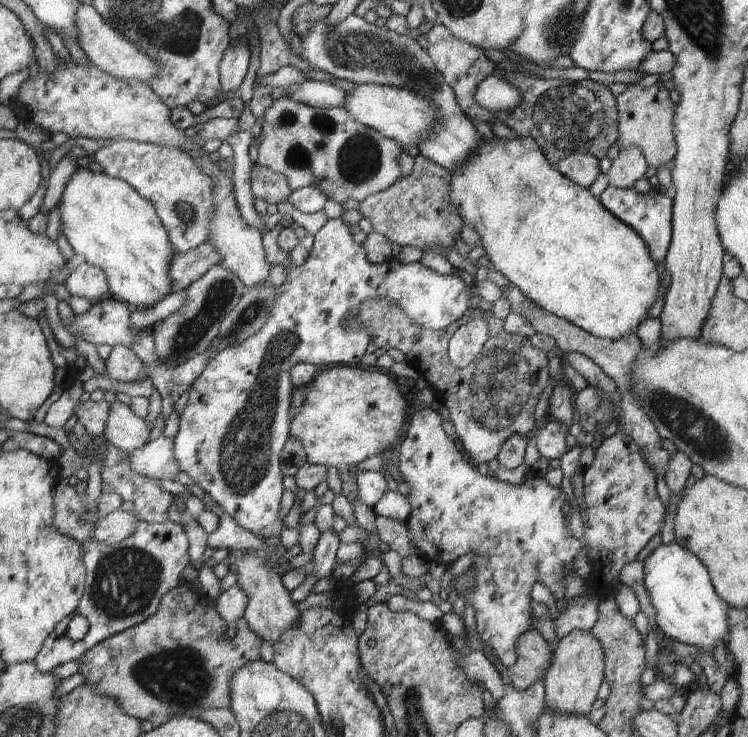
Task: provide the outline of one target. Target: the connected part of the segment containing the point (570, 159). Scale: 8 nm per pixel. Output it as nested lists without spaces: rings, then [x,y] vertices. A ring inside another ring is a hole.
[[[571,152],[566,158],[559,159],[556,168],[572,182],[588,189],[601,172],[598,163],[599,160],[591,154]]]

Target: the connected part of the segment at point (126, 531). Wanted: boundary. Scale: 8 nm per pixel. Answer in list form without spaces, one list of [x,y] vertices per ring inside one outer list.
[[[118,509],[96,521],[90,539],[105,545],[115,545],[133,533],[139,522],[133,511]]]

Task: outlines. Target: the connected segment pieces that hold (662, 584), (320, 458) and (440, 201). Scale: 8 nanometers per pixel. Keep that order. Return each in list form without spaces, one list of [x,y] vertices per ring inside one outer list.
[[[662,542],[653,551],[645,552],[643,585],[655,608],[656,626],[671,639],[713,652],[716,643],[725,642],[729,629],[727,610],[729,604],[714,590],[706,567],[681,544]]]
[[[335,365],[321,368],[308,384],[294,387],[289,406],[289,436],[300,442],[307,462],[342,470],[392,448],[393,440],[398,438],[409,415],[408,401],[398,391],[396,380],[388,372],[376,368],[360,369],[350,365]]]
[[[422,155],[415,158],[412,174],[398,179],[391,187],[365,198],[357,210],[372,223],[373,230],[385,236],[392,244],[413,246],[414,248],[455,248],[455,234],[460,234],[463,220],[449,197],[451,172]]]

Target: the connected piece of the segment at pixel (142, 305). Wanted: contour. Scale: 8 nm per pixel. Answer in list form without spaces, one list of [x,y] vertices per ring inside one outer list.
[[[80,166],[71,174],[57,206],[60,210],[60,232],[75,254],[82,254],[88,264],[103,270],[111,296],[124,301],[130,308],[145,309],[170,294],[173,283],[169,279],[169,264],[176,252],[154,205],[126,181],[112,178],[104,171],[95,173]]]

